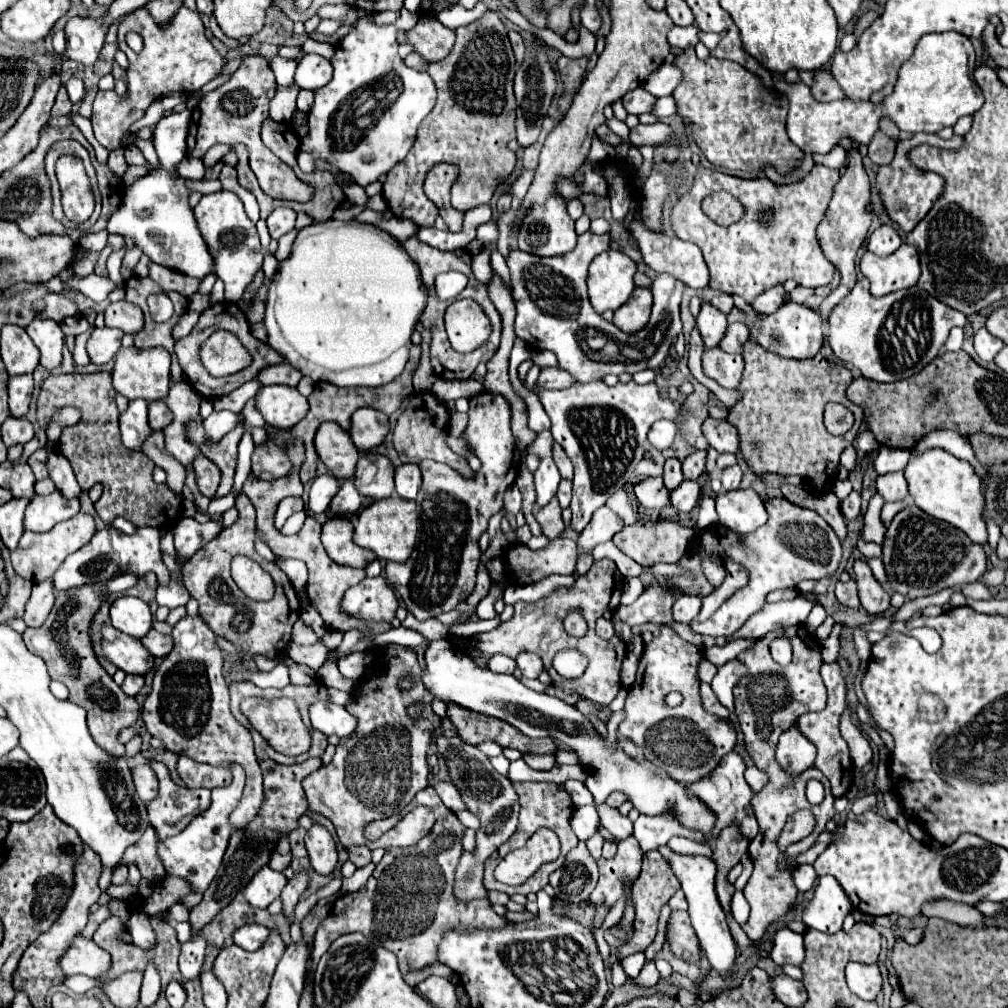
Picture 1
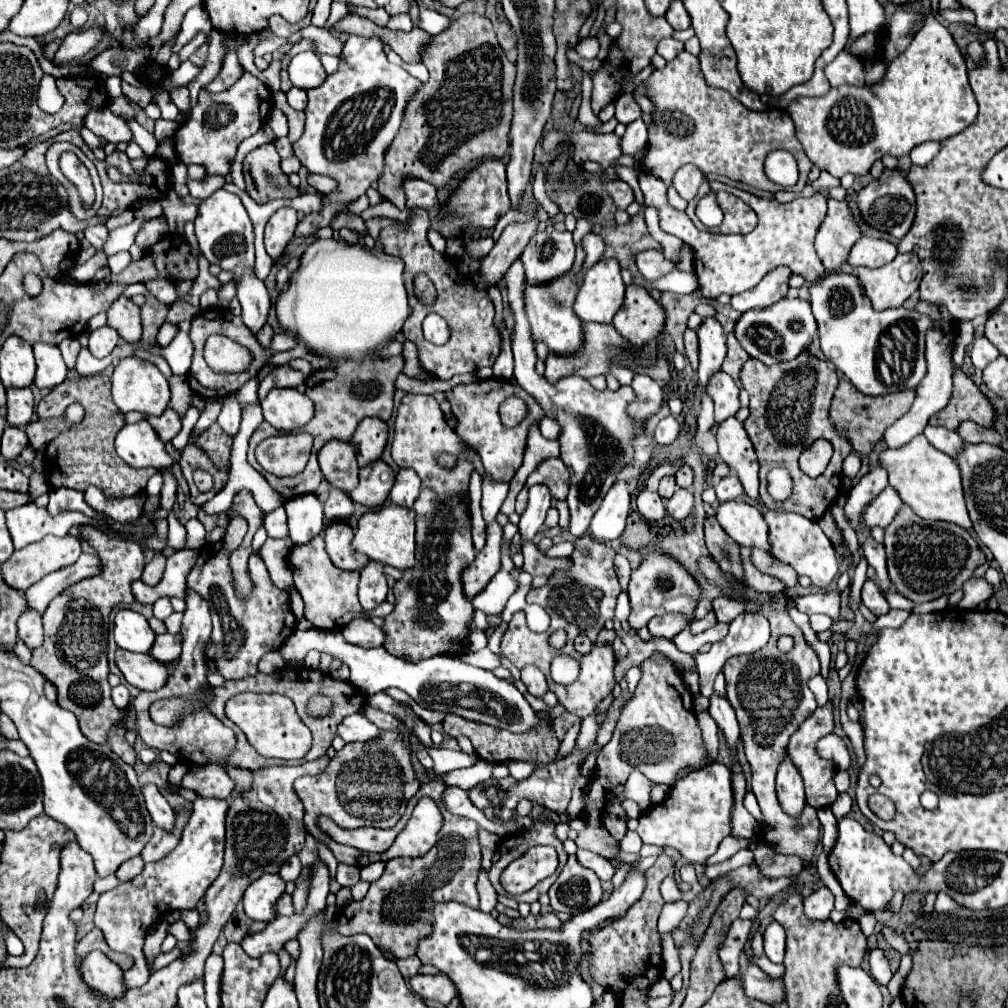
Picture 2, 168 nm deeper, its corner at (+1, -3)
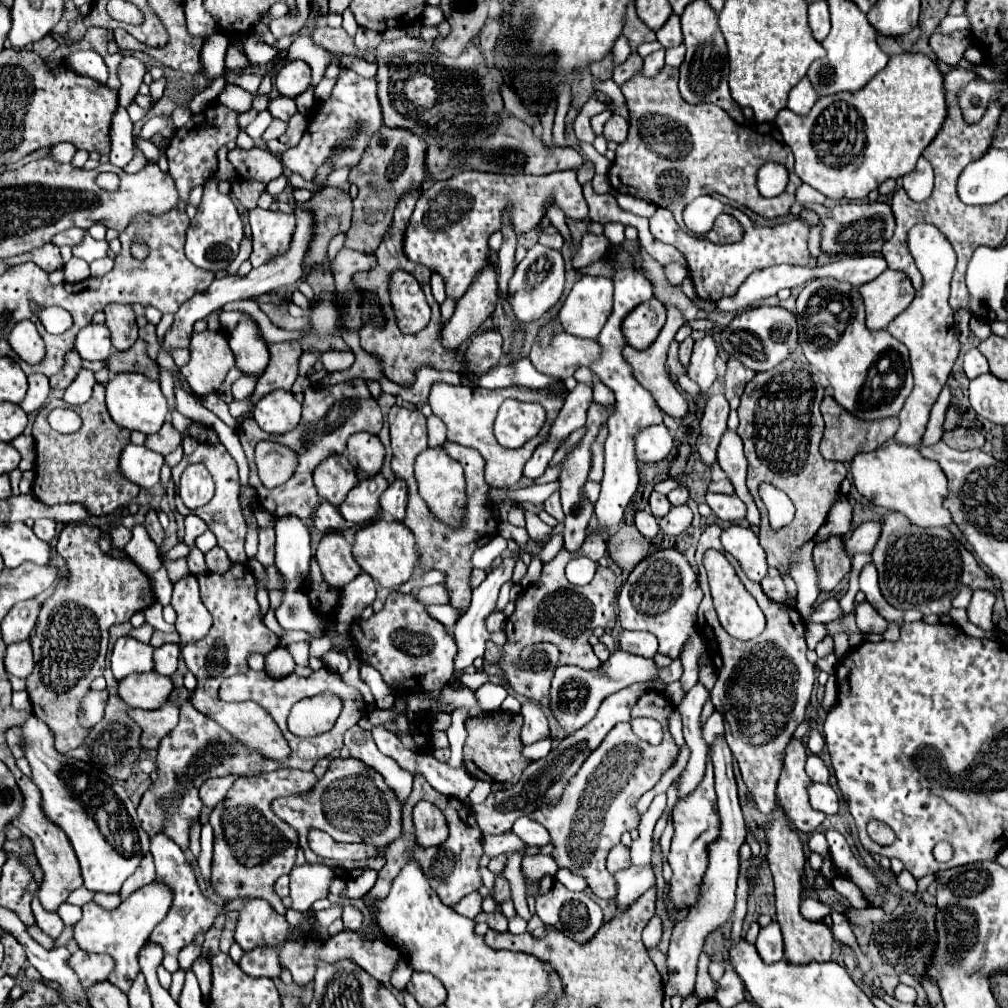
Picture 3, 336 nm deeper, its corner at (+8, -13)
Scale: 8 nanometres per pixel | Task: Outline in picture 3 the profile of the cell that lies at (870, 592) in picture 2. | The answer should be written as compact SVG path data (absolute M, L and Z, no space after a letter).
M867 601L855 607L855 617L857 617L857 627L863 633L883 633L887 629L887 621Z

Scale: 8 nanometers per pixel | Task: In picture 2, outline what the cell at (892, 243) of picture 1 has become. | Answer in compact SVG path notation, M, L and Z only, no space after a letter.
M862 237L856 241L856 245L848 253L848 265L850 267L882 267L890 263L898 255L896 245L884 239L874 239L874 237Z

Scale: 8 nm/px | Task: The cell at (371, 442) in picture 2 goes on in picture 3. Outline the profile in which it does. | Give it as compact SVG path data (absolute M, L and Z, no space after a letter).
M371 433L351 435L347 441L345 453L357 465L357 475L361 479L373 477L381 471L385 449L383 449L377 435L371 435Z

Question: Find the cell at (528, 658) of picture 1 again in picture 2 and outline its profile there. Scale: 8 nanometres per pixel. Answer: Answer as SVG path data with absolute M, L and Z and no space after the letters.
M534 665L524 667L524 671L522 671L522 683L526 685L528 693L532 693L532 695L538 697L538 699L542 699L542 697L546 695L546 691L548 691L544 673L542 673L540 669L536 669Z

